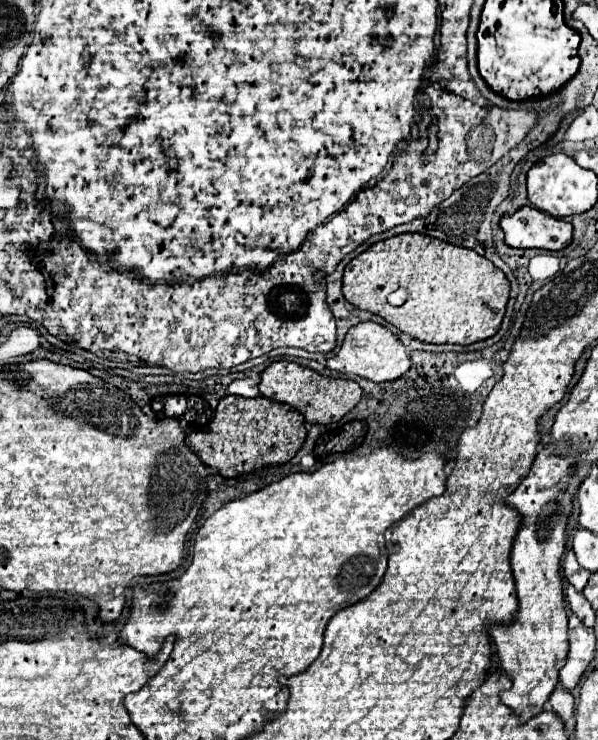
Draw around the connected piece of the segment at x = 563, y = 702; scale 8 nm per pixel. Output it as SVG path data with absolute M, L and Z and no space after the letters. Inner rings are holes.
M562 685L556 687L556 691L550 695L550 701L548 701L548 707L558 713L558 717L568 723L574 715L574 697L570 691L566 691Z

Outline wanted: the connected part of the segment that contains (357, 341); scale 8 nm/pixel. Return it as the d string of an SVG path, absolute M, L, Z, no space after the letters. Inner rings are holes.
M366 321L366 323L358 323L356 327L352 327L346 337L344 343L340 347L340 351L326 361L326 367L338 373L354 373L360 375L364 379L370 379L374 383L384 383L384 381L394 381L398 377L402 377L408 369L410 369L410 355L406 351L406 347L402 345L402 341L388 331L386 327Z

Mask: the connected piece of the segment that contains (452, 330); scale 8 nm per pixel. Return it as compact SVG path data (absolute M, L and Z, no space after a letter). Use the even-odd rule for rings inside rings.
M404 233L390 237L386 241L374 243L362 255L354 257L344 271L344 297L358 309L366 309L370 313L380 315L388 323L392 323L402 333L424 341L424 343L456 343L456 345L472 345L476 341L494 337L500 329L500 323L506 313L506 303L510 297L510 281L506 275L494 267L486 257L480 257L466 247L456 247L446 241L438 241L434 237L426 237L422 233ZM398 287L408 289L410 299L402 307L392 307L386 299Z

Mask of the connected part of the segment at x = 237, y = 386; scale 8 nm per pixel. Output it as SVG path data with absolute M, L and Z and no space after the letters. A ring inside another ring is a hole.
M246 377L246 379L236 379L228 385L228 393L230 395L242 395L242 397L258 397L260 391L258 391L258 383L260 383L260 377L258 381Z

